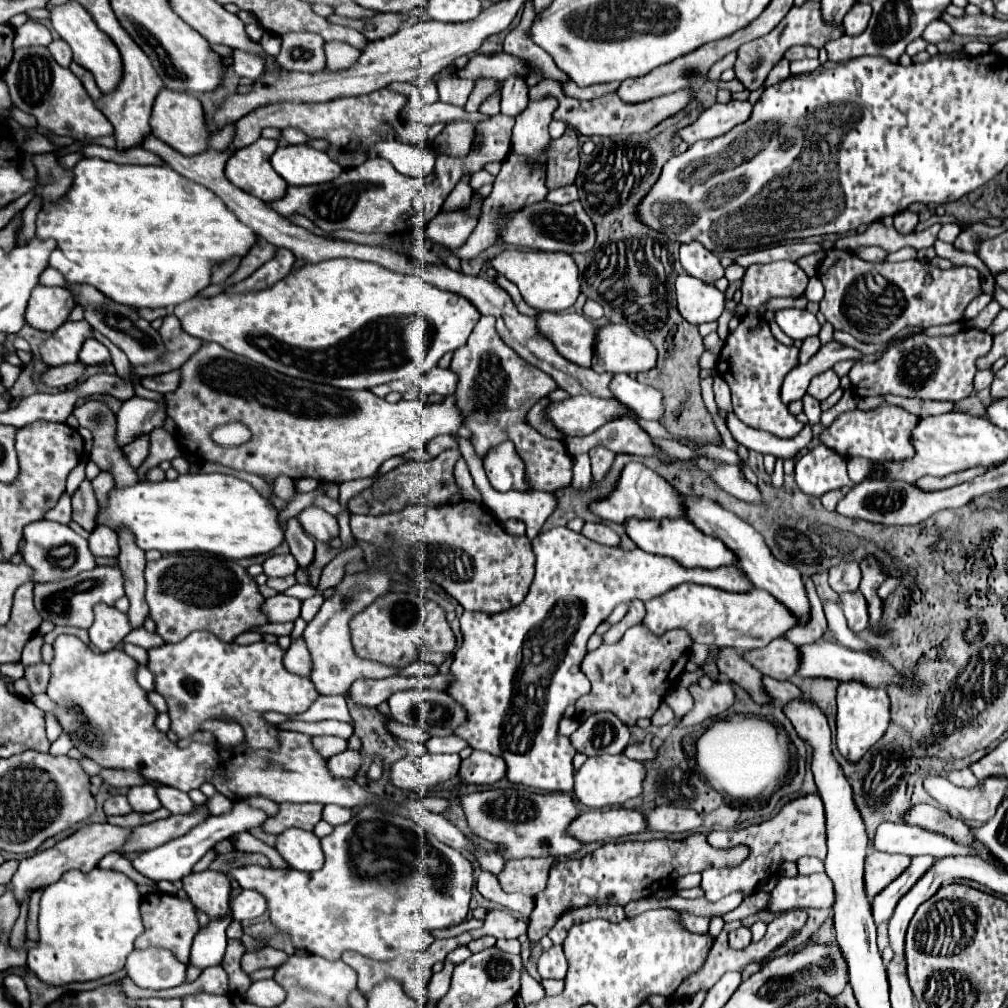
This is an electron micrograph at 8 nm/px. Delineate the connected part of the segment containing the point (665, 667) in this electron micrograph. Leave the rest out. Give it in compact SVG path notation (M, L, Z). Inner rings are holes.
M632 627L616 645L600 645L596 651L590 651L580 669L590 679L592 691L578 699L576 719L584 721L592 713L612 711L628 727L636 725L642 717L652 717L658 709L662 697L674 689L676 679L684 671L688 653L692 647L690 635L682 629L668 631L662 637L650 635L646 627Z

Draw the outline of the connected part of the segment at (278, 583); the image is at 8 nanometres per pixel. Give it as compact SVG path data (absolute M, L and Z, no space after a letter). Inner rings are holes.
M286 575L286 577L268 577L268 581L266 581L266 585L272 587L272 589L276 589L278 593L282 593L282 589L292 587L294 583L296 583L294 575Z

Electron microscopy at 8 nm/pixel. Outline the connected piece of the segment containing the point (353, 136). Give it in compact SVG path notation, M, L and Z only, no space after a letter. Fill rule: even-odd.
M378 89L368 95L358 95L358 97L338 97L326 103L272 103L266 107L258 107L250 111L250 115L244 115L236 123L236 135L234 143L238 147L246 147L254 143L260 137L260 131L264 127L276 127L276 129L286 129L286 127L296 127L304 131L312 139L322 139L328 143L326 153L336 161L340 153L362 153L368 159L376 157L372 147L380 141L390 141L394 139L394 129L400 123L402 111L406 107L406 97L400 93L394 93L390 89Z

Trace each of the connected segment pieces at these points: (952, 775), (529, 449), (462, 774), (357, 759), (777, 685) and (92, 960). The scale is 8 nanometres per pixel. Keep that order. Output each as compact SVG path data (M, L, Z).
M954 769L954 771L944 771L942 773L948 781L952 781L954 785L960 785L960 787L972 787L974 783L978 783L978 779L972 775L972 771L970 769L962 769L962 771L958 771L958 769Z
M482 317L478 321L478 325L474 327L466 347L460 347L456 353L454 353L454 359L450 363L450 371L454 371L458 375L458 385L456 385L456 391L454 391L454 397L456 397L456 405L462 413L462 421L464 421L464 427L472 433L472 445L474 445L474 451L480 459L486 457L486 453L504 443L504 441L512 441L514 447L516 447L516 453L520 455L520 459L524 461L526 465L526 483L538 491L558 491L558 489L564 489L564 487L570 487L572 485L572 455L568 453L566 445L562 441L556 441L556 439L548 439L544 437L542 433L538 433L528 421L526 421L526 415L532 407L532 403L538 403L540 399L548 397L548 393L556 391L558 389L558 383L548 377L544 371L532 367L530 363L526 363L512 347L508 347L502 337L496 333L494 329L494 319L490 317Z
M472 751L472 755L460 763L458 777L464 779L464 783L492 785L500 781L504 773L506 773L506 763L502 757L482 751Z
M346 749L334 757L328 759L330 763L330 771L334 771L334 775L344 775L344 777L354 777L356 771L362 765L362 751L360 749Z
M764 677L764 687L766 687L768 695L772 695L772 699L778 701L780 705L790 703L794 699L804 699L804 693L790 681L776 681L770 677Z
M96 867L90 873L66 871L66 875L62 875L60 881L52 883L42 893L38 917L40 939L36 947L28 949L30 971L34 971L44 983L50 985L68 985L72 981L98 979L120 971L126 963L126 957L134 949L136 937L144 933L144 923L140 917L140 899L142 893L138 891L138 885L120 871L100 867Z

